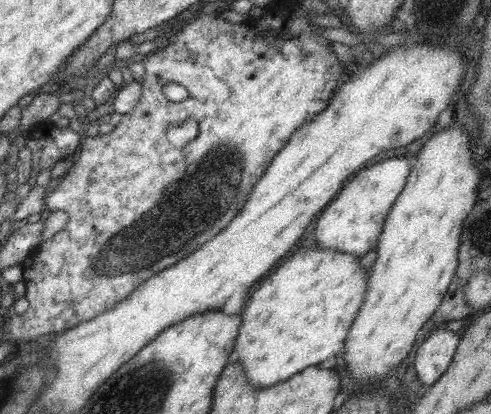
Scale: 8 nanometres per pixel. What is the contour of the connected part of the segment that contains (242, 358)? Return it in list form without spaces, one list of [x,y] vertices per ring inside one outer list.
[[[316,244],[309,250],[299,250],[281,266],[277,266],[277,270],[268,274],[243,304],[241,323],[233,343],[232,352],[237,354],[237,362],[245,370],[247,384],[255,388],[267,388],[275,382],[287,380],[304,368],[319,365],[329,356],[343,352],[343,340],[359,311],[365,296],[365,282],[369,277],[369,269],[360,267],[358,263],[359,259],[351,254],[329,251]]]

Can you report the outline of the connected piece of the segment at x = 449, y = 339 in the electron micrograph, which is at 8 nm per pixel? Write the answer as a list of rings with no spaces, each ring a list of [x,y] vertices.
[[[435,329],[421,342],[413,361],[419,382],[431,386],[437,381],[451,364],[459,338],[455,331]]]

